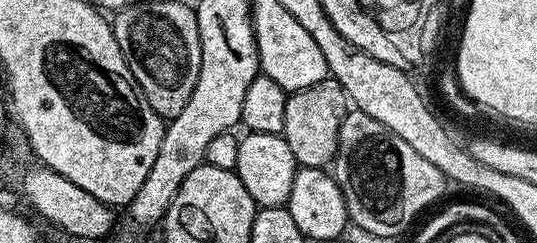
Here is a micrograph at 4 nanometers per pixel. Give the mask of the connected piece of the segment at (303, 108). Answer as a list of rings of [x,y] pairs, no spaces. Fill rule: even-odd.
[[[330,76],[310,88],[289,93],[282,137],[286,144],[290,144],[290,152],[294,152],[297,167],[331,167],[338,152],[338,134],[342,128],[342,120],[349,109],[348,93],[342,88],[342,84],[338,84]]]

